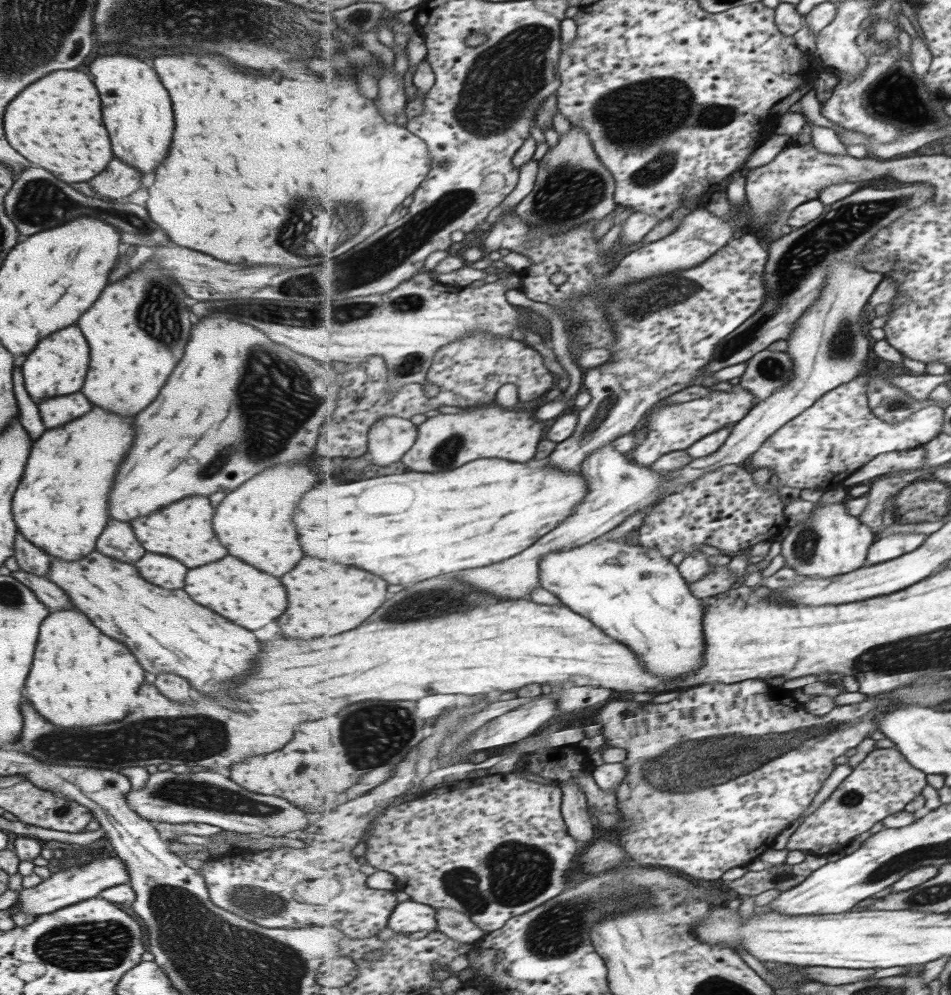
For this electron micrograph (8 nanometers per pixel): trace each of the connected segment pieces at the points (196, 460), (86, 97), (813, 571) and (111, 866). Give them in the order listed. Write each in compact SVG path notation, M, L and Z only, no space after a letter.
M203 318L203 320L199 320L197 326L191 328L191 334L189 334L189 340L185 344L183 356L175 364L175 368L173 368L171 376L167 378L165 386L159 390L157 398L135 416L135 422L133 422L135 424L135 440L131 444L119 472L115 474L115 484L111 486L109 518L115 518L117 522L130 523L133 520L132 518L150 515L151 512L166 507L170 502L175 502L183 496L193 496L195 494L207 497L213 492L225 492L227 494L229 490L237 488L241 482L251 478L253 474L261 472L265 468L273 466L273 464L289 464L289 462L295 462L295 460L303 460L305 456L312 458L319 425L321 425L321 422L334 423L335 408L337 408L337 404L340 404L337 398L339 398L341 386L335 386L335 380L337 380L337 372L333 370L333 366L331 366L331 370L325 370L325 366L319 366L315 360L311 360L307 356L301 356L301 354L295 354L289 348L283 348L279 344L273 344L271 340L267 340L267 336L263 334L262 330L251 328L243 322L229 320L229 318Z
M51 72L23 88L23 92L19 92L19 96L15 96L15 100L11 100L5 108L3 132L5 140L11 144L11 148L15 148L15 152L19 152L29 162L35 162L37 166L49 170L55 178L67 184L93 178L111 160L111 144L101 122L99 96L95 92L95 86L83 72Z
M823 500L817 502L815 510L810 519L799 523L799 526L791 529L781 544L781 555L785 558L785 566L792 568L799 575L806 578L831 578L839 575L846 575L858 568L865 567L870 548L874 546L875 534L858 516L853 516L848 509L847 503L825 503Z
M117 857L91 859L85 864L74 865L63 871L50 874L47 880L42 880L41 883L33 886L33 888L17 892L17 901L13 903L15 904L13 906L14 912L11 912L11 906L9 906L6 910L7 916L12 918L16 911L33 917L49 914L59 910L59 908L65 908L71 906L71 904L94 898L103 890L127 883L128 879L127 869L121 859Z

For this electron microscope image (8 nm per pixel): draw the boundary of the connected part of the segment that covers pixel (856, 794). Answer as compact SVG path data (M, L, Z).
M896 746L872 750L828 799L798 826L786 848L815 855L837 853L849 846L853 838L871 830L877 822L905 810L905 806L913 802L925 786L927 773L915 768Z

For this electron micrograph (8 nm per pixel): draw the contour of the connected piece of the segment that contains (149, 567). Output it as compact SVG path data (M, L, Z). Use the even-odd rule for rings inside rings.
M144 551L133 564L139 576L151 584L167 590L183 588L188 568L170 556Z

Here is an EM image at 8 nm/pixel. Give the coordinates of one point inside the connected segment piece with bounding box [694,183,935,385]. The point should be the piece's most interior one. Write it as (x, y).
(797, 273)

